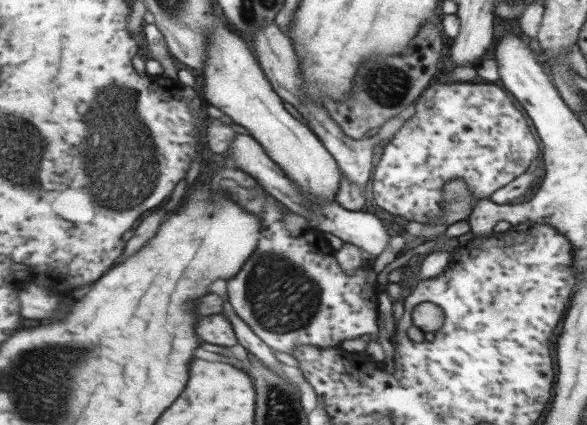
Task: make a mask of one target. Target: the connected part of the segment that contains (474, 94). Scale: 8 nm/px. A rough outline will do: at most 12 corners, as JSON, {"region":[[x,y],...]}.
{"region":[[432,85],[374,168],[378,207],[438,221],[474,203],[540,145],[510,95]]}

